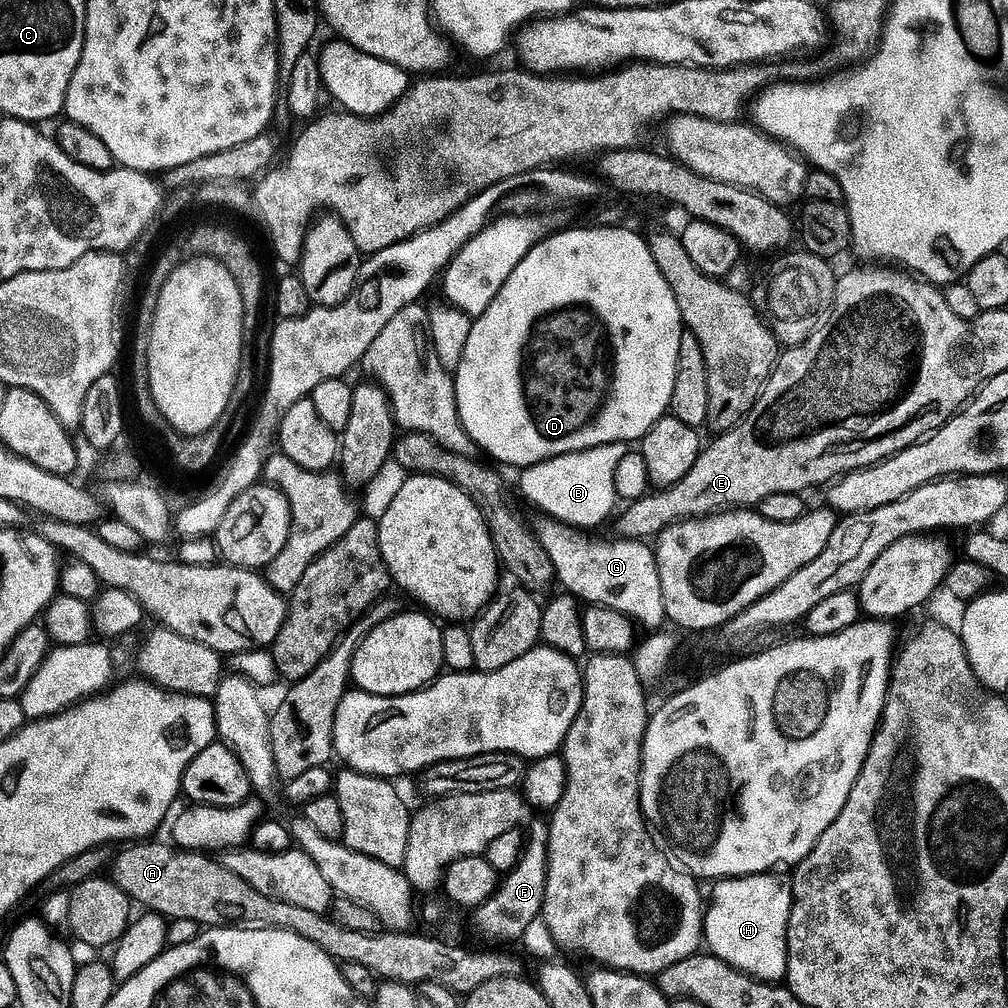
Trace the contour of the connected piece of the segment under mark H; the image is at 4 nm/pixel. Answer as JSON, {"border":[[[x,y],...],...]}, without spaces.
{"border":[[[747,882],[725,887],[712,908],[712,944],[719,955],[752,973],[776,974],[784,967],[784,937],[788,930],[790,896],[785,892],[771,892],[764,882]]]}

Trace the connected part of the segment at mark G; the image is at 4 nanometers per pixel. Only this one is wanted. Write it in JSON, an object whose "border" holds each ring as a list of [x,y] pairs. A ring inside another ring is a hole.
{"border":[[[551,518],[541,519],[541,524],[534,528],[534,533],[541,547],[544,548],[546,554],[550,556],[550,562],[553,563],[553,570],[555,572],[555,579],[560,582],[561,586],[564,588],[563,591],[567,595],[575,596],[577,600],[583,602],[588,606],[595,606],[597,608],[609,608],[610,610],[618,610],[622,614],[626,614],[630,617],[633,622],[637,625],[652,628],[648,630],[660,630],[665,627],[666,617],[664,614],[664,595],[662,594],[662,578],[658,574],[658,562],[656,561],[656,554],[651,543],[645,542],[643,540],[625,540],[623,538],[615,538],[616,540],[591,540],[591,535],[585,534],[581,529],[574,528],[570,524],[563,524],[560,520],[554,520]]]}

